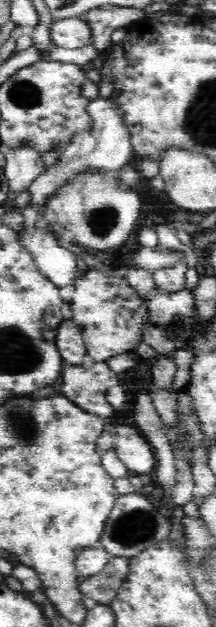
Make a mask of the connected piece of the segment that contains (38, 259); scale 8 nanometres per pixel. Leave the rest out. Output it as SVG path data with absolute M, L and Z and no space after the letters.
M37 229L31 235L27 250L35 258L36 266L51 279L55 285L73 285L77 277L77 257L57 242L52 231Z

